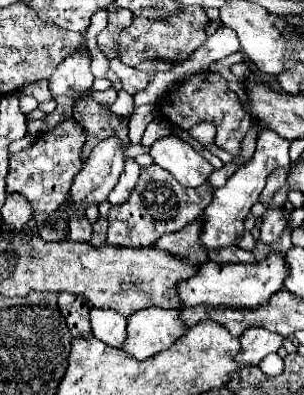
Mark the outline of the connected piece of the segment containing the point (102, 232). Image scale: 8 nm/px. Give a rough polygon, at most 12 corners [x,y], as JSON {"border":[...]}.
{"border":[[98,217],[94,233],[90,237],[92,245],[106,243],[106,217]]}

